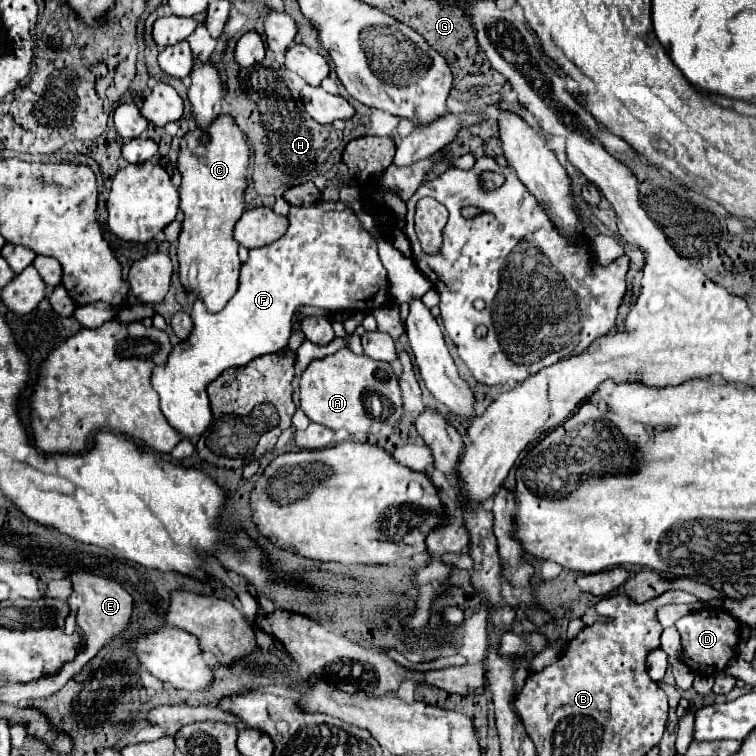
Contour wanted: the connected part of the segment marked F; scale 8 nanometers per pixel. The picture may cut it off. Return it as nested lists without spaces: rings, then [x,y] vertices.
[[[321,201],[311,207],[291,207],[287,233],[261,249],[249,249],[249,261],[241,265],[239,289],[219,313],[205,311],[201,299],[193,303],[193,333],[189,339],[173,347],[173,355],[165,367],[155,367],[153,389],[161,397],[161,411],[169,423],[187,439],[201,435],[211,423],[211,409],[207,397],[209,381],[217,379],[225,369],[249,363],[253,357],[275,353],[287,347],[291,335],[291,319],[299,305],[321,307],[325,311],[351,311],[359,301],[369,301],[377,297],[377,307],[387,303],[389,297],[389,277],[377,255],[377,239],[359,223],[353,209],[343,203]]]

